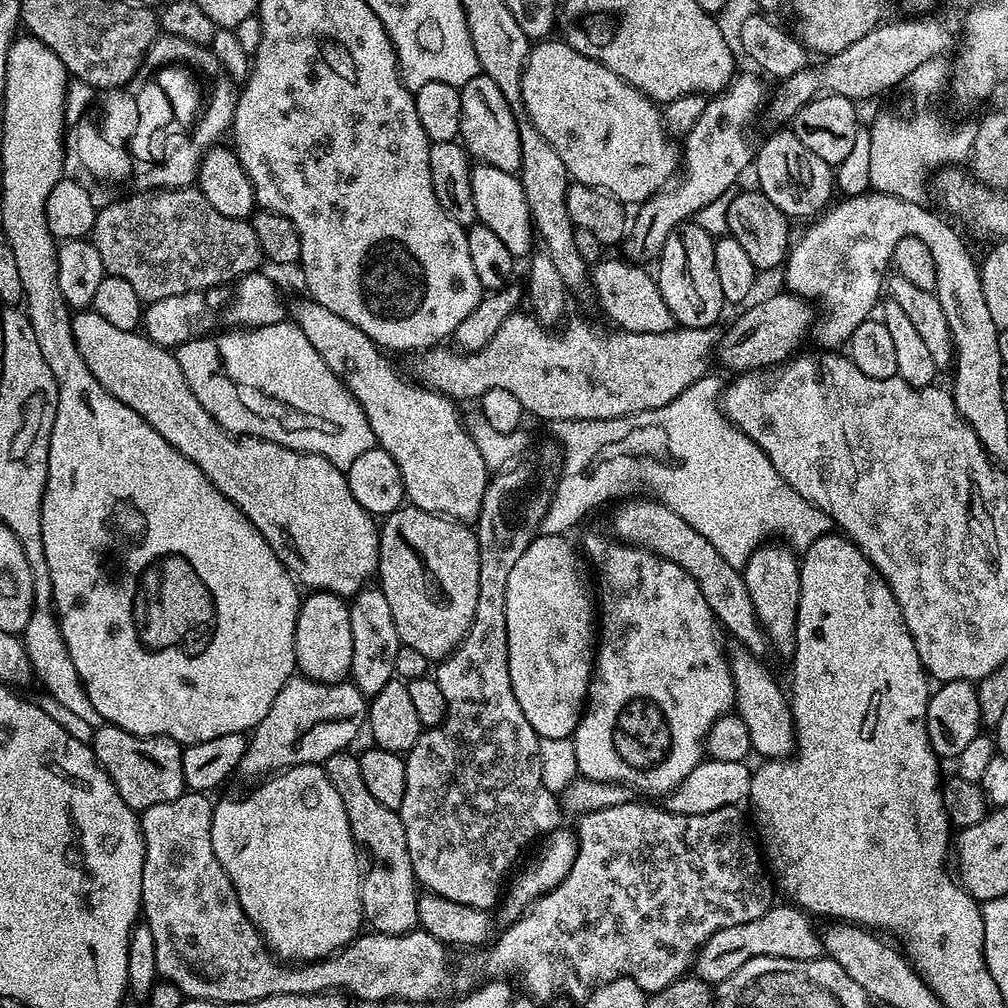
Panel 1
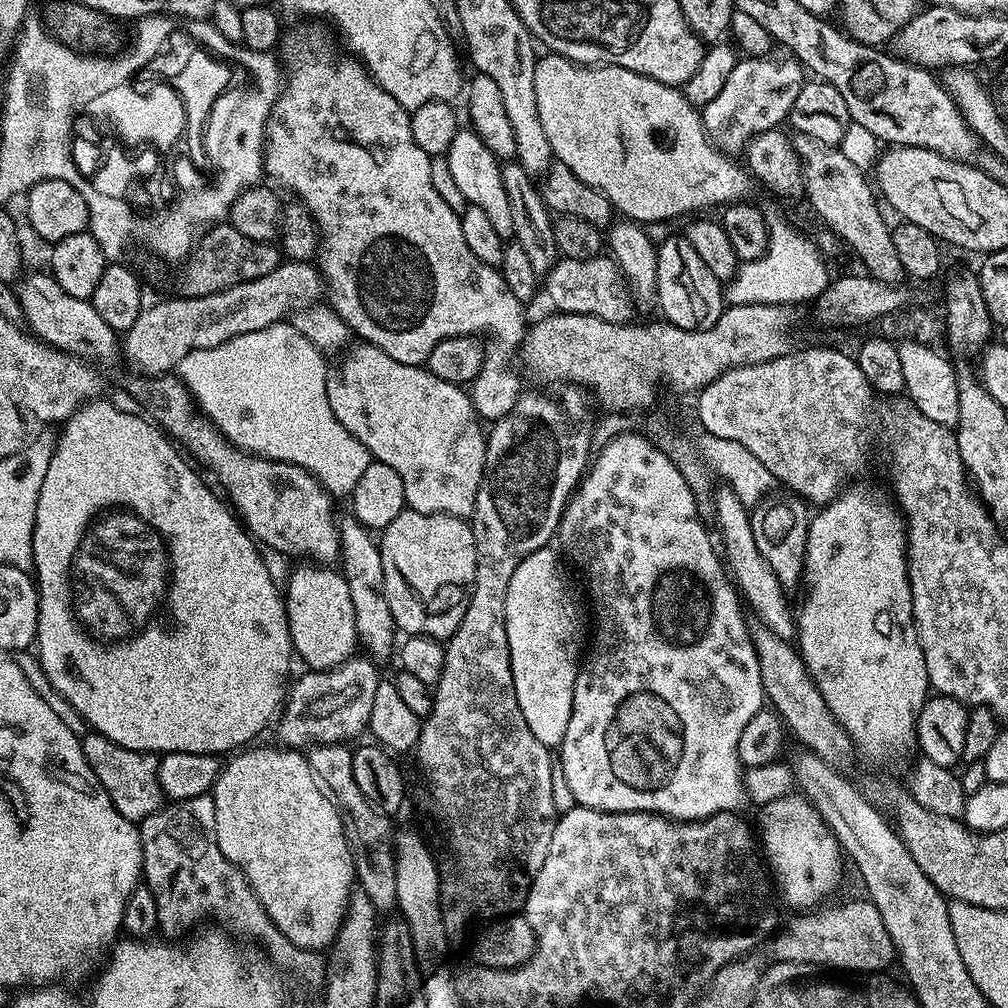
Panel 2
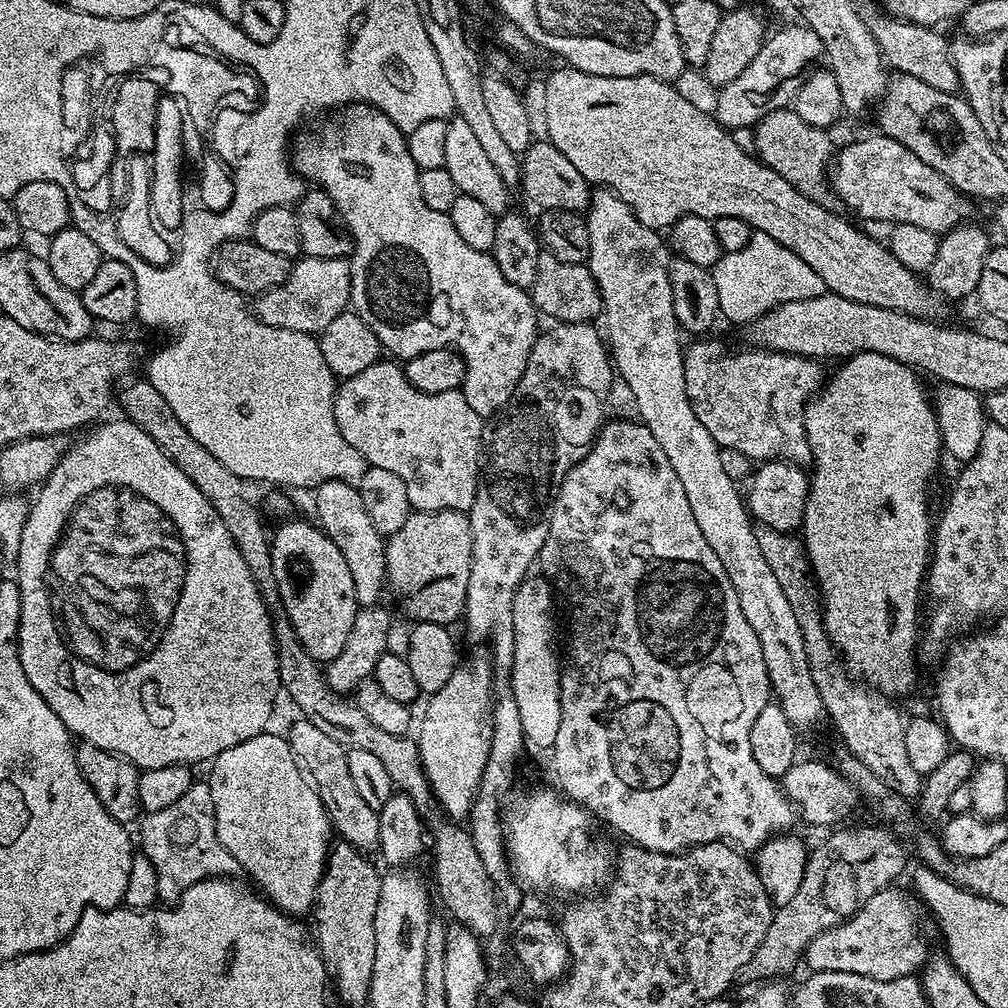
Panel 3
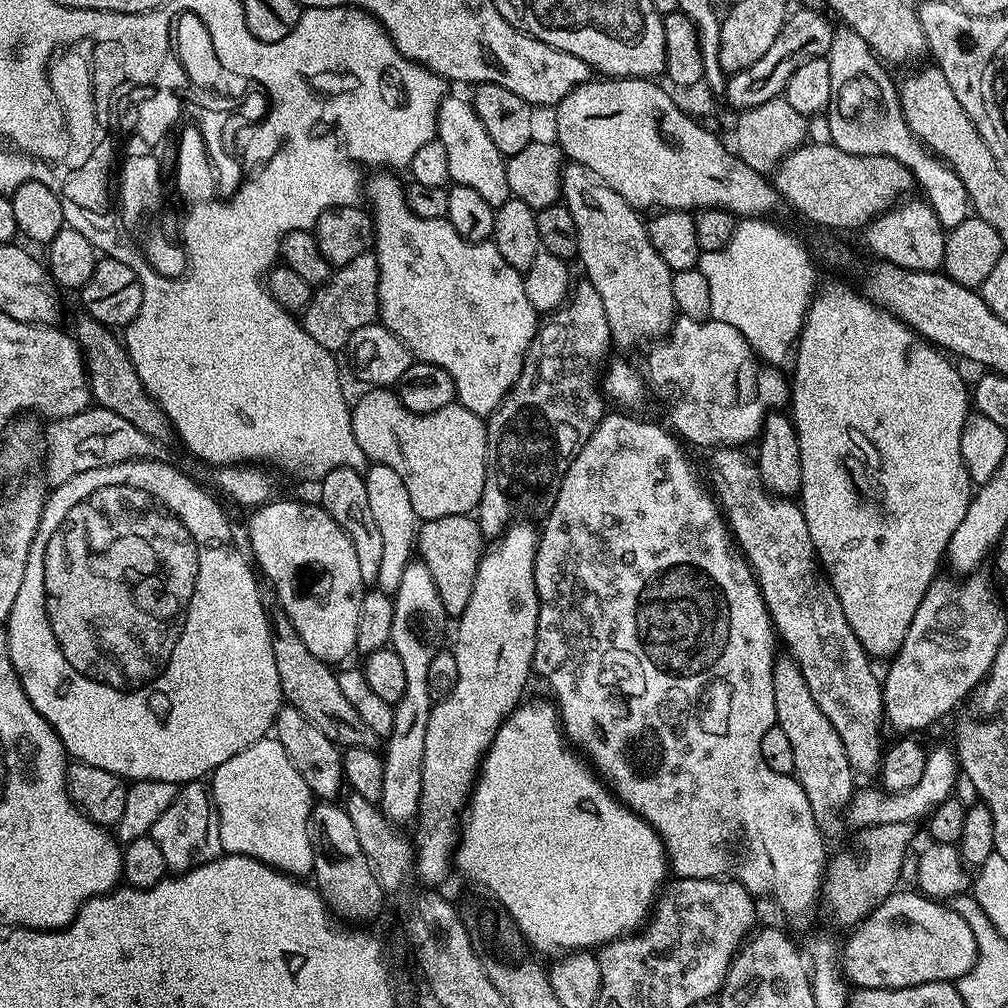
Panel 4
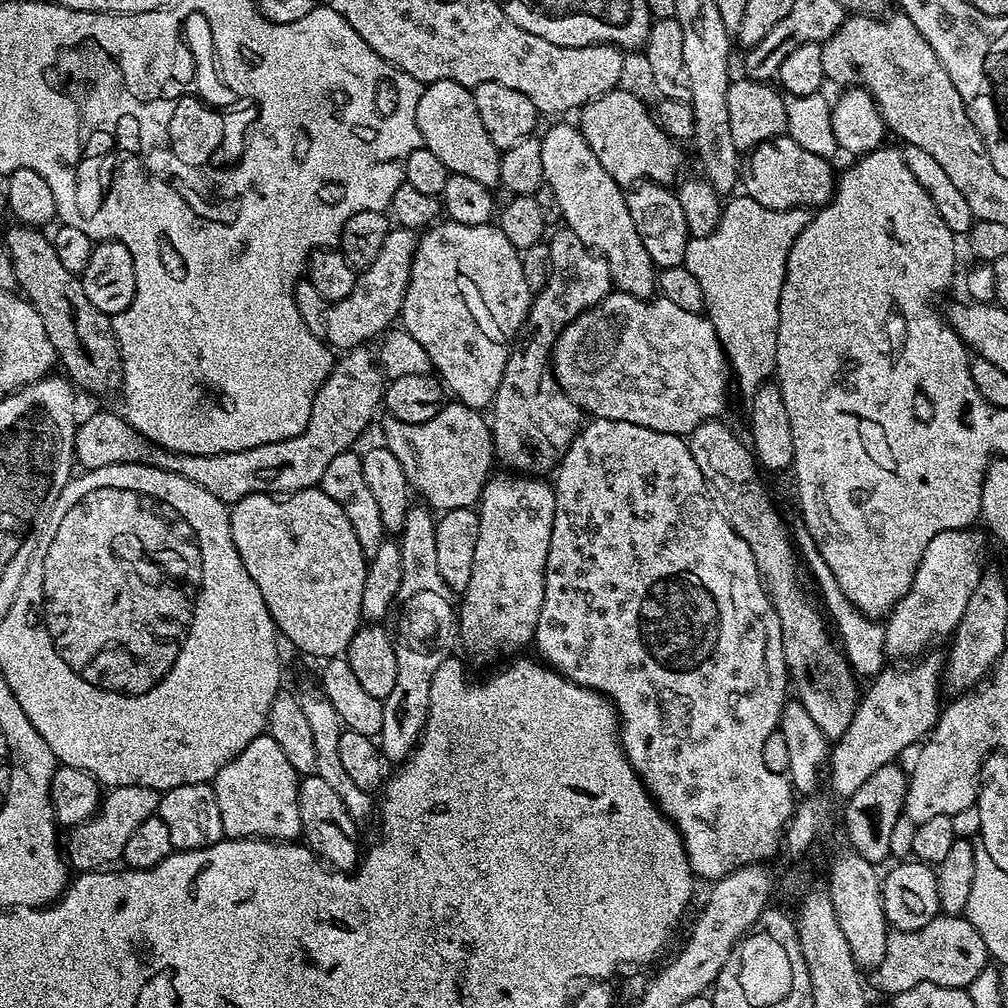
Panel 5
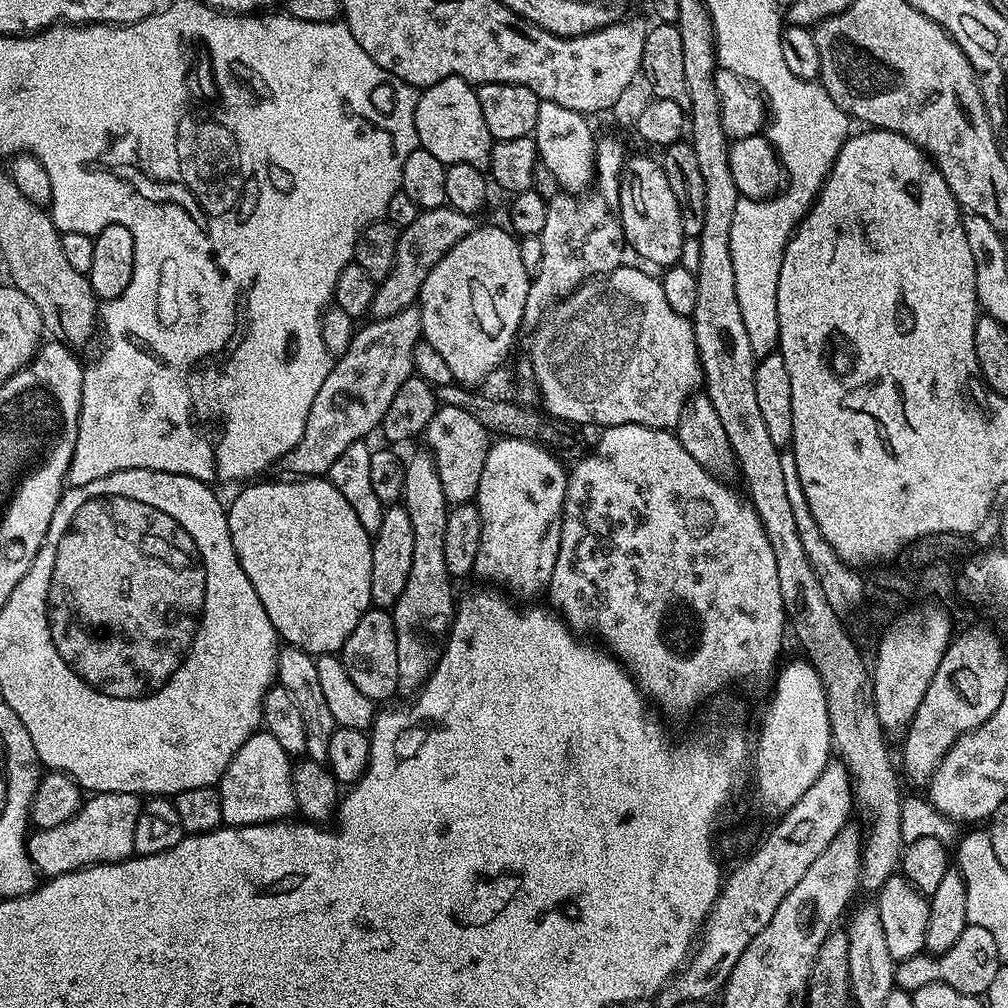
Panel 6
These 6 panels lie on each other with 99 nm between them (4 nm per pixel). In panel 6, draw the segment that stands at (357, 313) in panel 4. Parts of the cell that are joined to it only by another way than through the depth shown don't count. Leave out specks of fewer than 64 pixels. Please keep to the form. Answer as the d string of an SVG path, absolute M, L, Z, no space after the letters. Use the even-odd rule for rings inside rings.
M447 206L423 209L414 218L414 222L401 231L394 266L390 270L390 274L377 283L376 297L370 309L371 319L390 318L394 314L398 314L398 310L413 307L419 301L422 282L426 282L426 274L430 274L430 270L434 270L434 266L438 266L438 262L443 256L455 244L462 242L462 238L466 238L466 234L475 231L477 227L476 216L462 214Z

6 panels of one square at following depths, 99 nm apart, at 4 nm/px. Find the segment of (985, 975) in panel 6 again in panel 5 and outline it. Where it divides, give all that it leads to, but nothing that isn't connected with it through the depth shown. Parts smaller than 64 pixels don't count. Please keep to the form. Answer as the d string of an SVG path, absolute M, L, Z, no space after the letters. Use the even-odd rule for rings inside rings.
M941 914L922 926L922 930L889 931L886 958L874 969L874 976L877 986L888 992L889 997L897 996L902 990L910 990L910 986L919 984L937 984L966 990L989 964L986 942L982 942L982 934L970 926L968 919L963 915Z

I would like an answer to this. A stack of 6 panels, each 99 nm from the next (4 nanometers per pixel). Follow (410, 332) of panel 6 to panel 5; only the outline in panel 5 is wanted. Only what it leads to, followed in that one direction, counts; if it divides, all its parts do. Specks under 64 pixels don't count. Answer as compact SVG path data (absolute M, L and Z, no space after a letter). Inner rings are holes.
M361 346L343 353L344 356L335 361L332 366L332 373L324 379L322 386L316 391L316 397L312 403L312 413L308 424L298 435L289 440L270 442L262 446L254 446L250 450L238 450L226 454L182 454L172 452L152 441L147 440L141 432L134 430L123 415L112 412L96 412L88 421L81 423L76 430L76 464L81 469L91 470L110 466L111 464L151 464L153 468L161 468L167 472L178 474L182 478L190 478L194 486L202 486L202 490L214 494L222 503L229 506L237 504L242 498L254 494L266 494L267 496L283 497L285 494L301 492L307 488L317 487L326 474L326 466L330 466L333 458L338 454L349 451L352 444L368 428L368 423L376 416L376 411L381 411L386 387L386 377L377 361L368 353L367 347Z

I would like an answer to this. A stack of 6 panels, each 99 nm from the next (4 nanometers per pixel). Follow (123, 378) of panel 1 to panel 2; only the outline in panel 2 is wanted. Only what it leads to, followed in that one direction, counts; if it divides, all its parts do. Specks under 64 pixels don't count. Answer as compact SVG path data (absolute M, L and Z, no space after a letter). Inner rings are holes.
M47 271L32 272L27 276L28 273L19 281L18 297L23 323L30 329L31 335L49 344L51 348L61 348L71 356L79 356L80 359L89 362L112 360L118 356L118 333L108 325L106 318L102 318L102 314L98 314L98 310L94 310L91 300L74 298L74 294L66 294L66 290L62 290L62 286L58 286L56 279ZM132 374L128 380L128 392L197 465L205 464L216 475L245 529L264 548L273 548L289 558L304 556L300 558L312 562L332 562L339 557L340 530L334 516L332 520L333 497L302 466L253 456L235 448L198 410L192 393L179 375Z

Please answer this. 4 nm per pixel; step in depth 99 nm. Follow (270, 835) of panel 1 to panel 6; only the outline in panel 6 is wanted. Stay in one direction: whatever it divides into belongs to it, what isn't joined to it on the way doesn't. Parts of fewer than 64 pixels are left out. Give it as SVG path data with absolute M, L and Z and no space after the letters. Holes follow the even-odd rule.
M257 730L232 756L220 778L218 791L222 802L222 821L237 828L243 824L270 824L274 820L287 820L296 812L296 799L292 785L292 765L286 750L276 741L274 734Z

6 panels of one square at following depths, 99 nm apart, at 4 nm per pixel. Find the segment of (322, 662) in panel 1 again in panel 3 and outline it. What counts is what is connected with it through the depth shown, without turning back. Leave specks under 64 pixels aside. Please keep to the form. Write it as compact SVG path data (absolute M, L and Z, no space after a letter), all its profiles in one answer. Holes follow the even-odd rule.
M304 520L284 524L277 532L273 531L270 543L274 578L278 578L278 594L282 594L284 615L290 618L300 644L314 659L321 662L338 658L338 654L342 654L342 646L346 646L346 638L350 638L350 630L358 611L354 581L350 579L350 569L346 566L346 558L342 558L342 550L338 550L338 546L334 546L334 542L330 542L328 535L315 523L307 524Z

